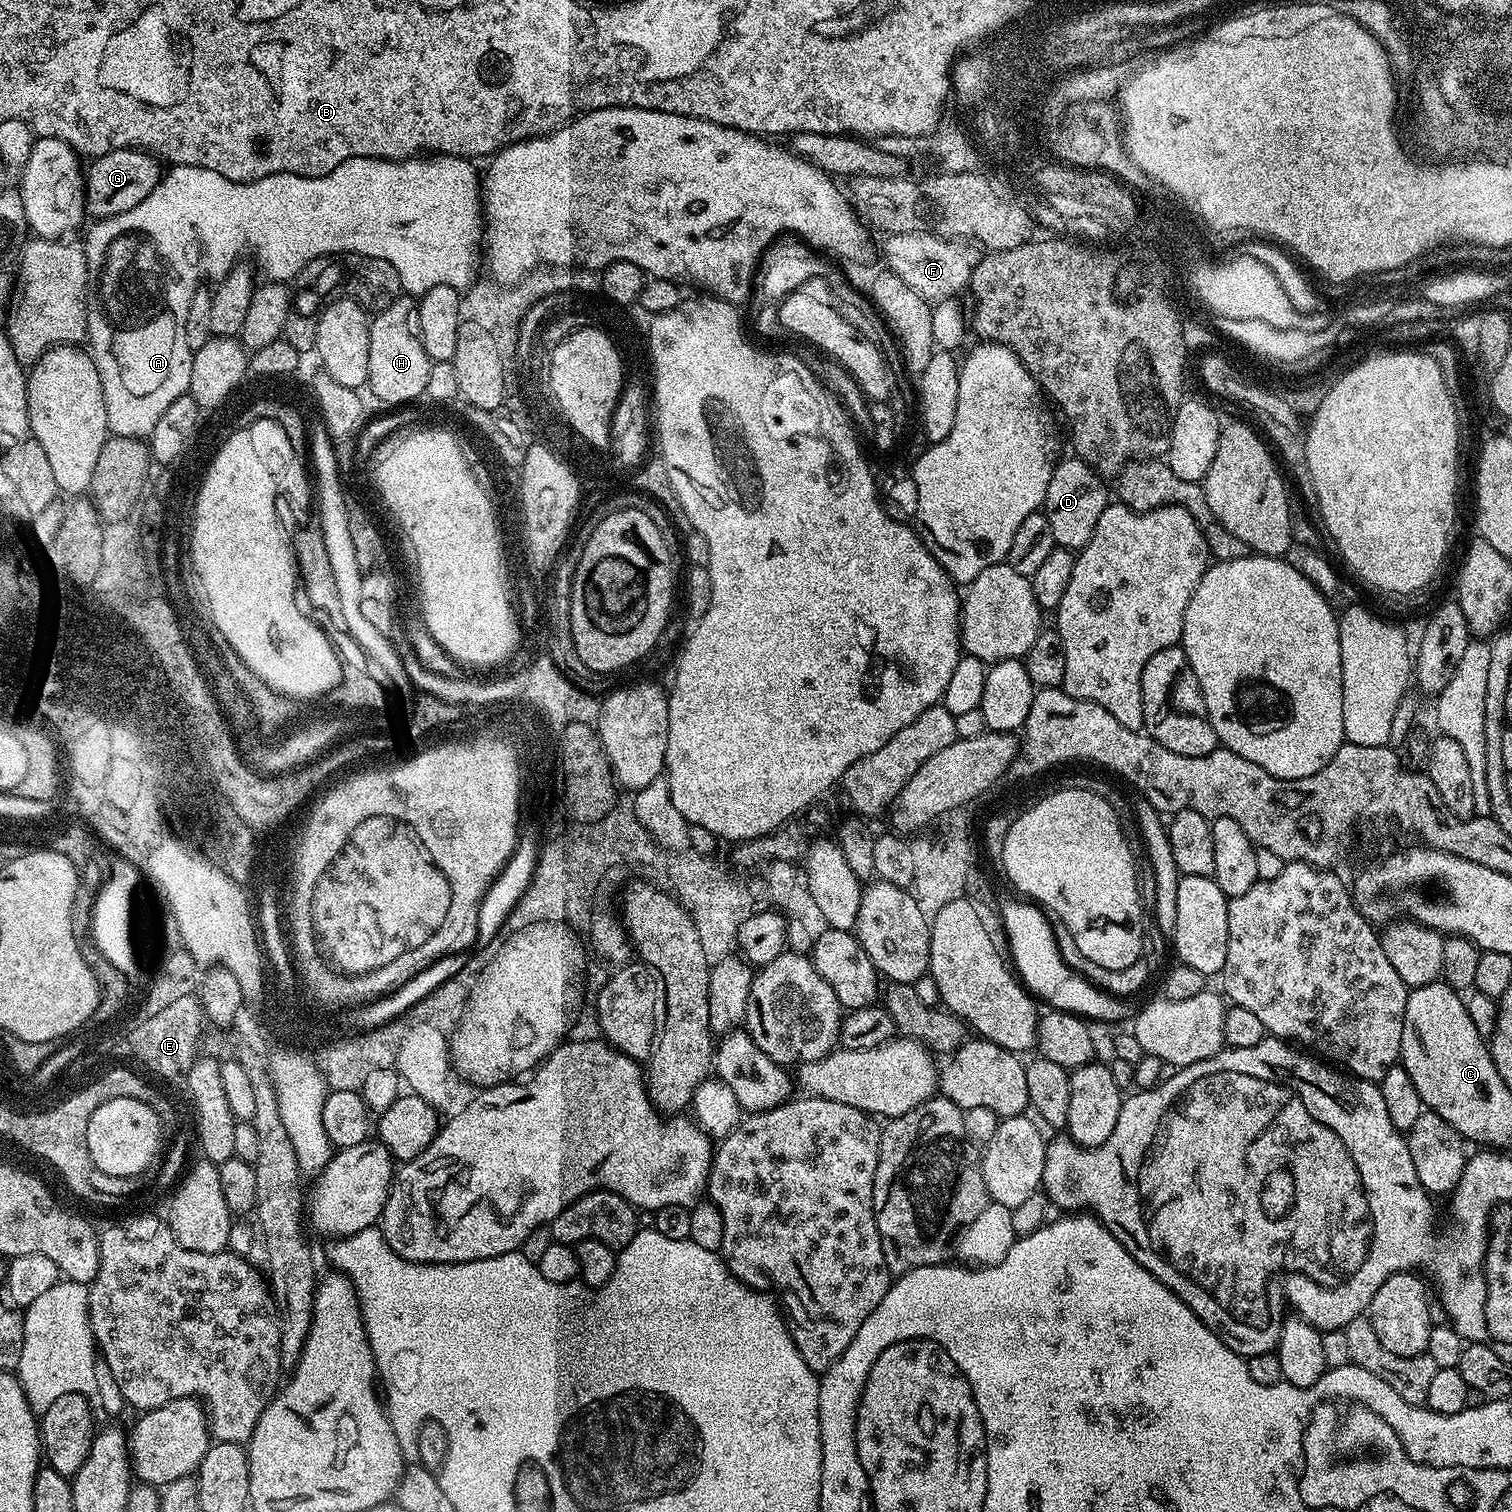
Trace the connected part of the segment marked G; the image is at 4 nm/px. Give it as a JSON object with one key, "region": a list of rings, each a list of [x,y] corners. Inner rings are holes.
{"region":[[[119,148],[95,157],[87,165],[84,178],[84,198],[86,208],[99,218],[111,218],[134,210],[158,186],[162,175],[162,164],[151,152],[142,152],[138,148]]]}

